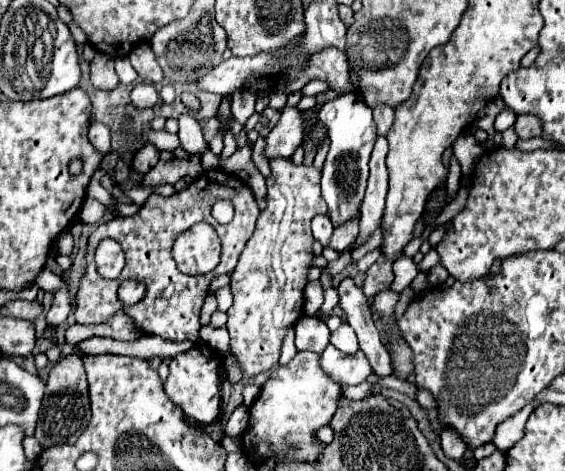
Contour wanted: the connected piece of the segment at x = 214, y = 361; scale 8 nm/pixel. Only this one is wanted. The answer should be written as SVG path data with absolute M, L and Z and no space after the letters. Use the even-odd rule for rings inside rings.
M199 344L191 348L185 354L177 354L169 362L169 376L165 380L165 392L167 396L189 416L191 420L207 426L215 422L219 416L221 406L221 392L219 392L219 370L221 370L221 358L215 350L211 350L207 344Z

